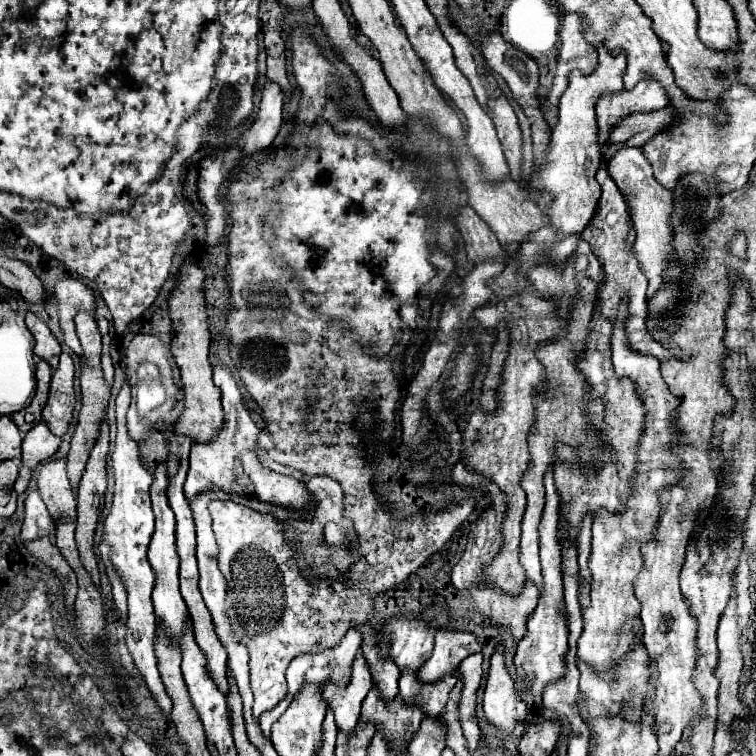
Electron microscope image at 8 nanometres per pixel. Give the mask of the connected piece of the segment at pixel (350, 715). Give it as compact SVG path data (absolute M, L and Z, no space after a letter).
M357 653L353 661L353 673L351 673L351 681L347 687L337 689L333 685L325 685L323 701L327 703L327 709L333 711L337 729L343 731L345 735L351 735L355 731L357 721L359 721L361 701L367 697L371 687L373 683L369 677L369 669L361 653Z

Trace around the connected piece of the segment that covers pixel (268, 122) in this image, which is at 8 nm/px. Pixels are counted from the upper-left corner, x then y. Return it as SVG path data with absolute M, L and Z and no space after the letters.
M267 83L263 89L263 99L259 105L257 121L235 143L237 147L241 147L241 153L245 157L261 153L273 143L273 139L281 127L281 121L283 121L281 111L283 111L283 93L275 83Z

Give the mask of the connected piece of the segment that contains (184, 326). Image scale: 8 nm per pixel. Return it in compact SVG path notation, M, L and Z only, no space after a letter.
M185 261L181 267L181 279L175 291L169 297L169 311L173 319L173 341L171 351L181 369L181 379L185 387L185 411L179 421L173 425L177 435L187 435L193 443L197 441L211 441L223 429L223 407L221 407L221 391L215 387L211 379L211 363L209 363L209 323L205 311L205 297L203 297L203 281L205 271Z

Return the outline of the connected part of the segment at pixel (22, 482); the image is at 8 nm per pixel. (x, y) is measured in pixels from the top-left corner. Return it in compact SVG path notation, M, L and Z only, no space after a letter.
M41 421L37 423L23 439L23 455L21 455L21 469L19 469L19 477L15 481L15 491L23 493L29 485L31 473L35 469L37 463L41 463L43 459L49 459L61 445L61 439L55 437L47 423Z

